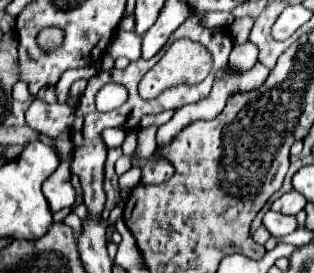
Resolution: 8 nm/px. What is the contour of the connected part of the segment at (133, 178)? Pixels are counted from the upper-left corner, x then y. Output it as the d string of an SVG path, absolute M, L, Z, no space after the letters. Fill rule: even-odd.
M131 168L119 176L119 188L129 190L141 182L141 168Z

